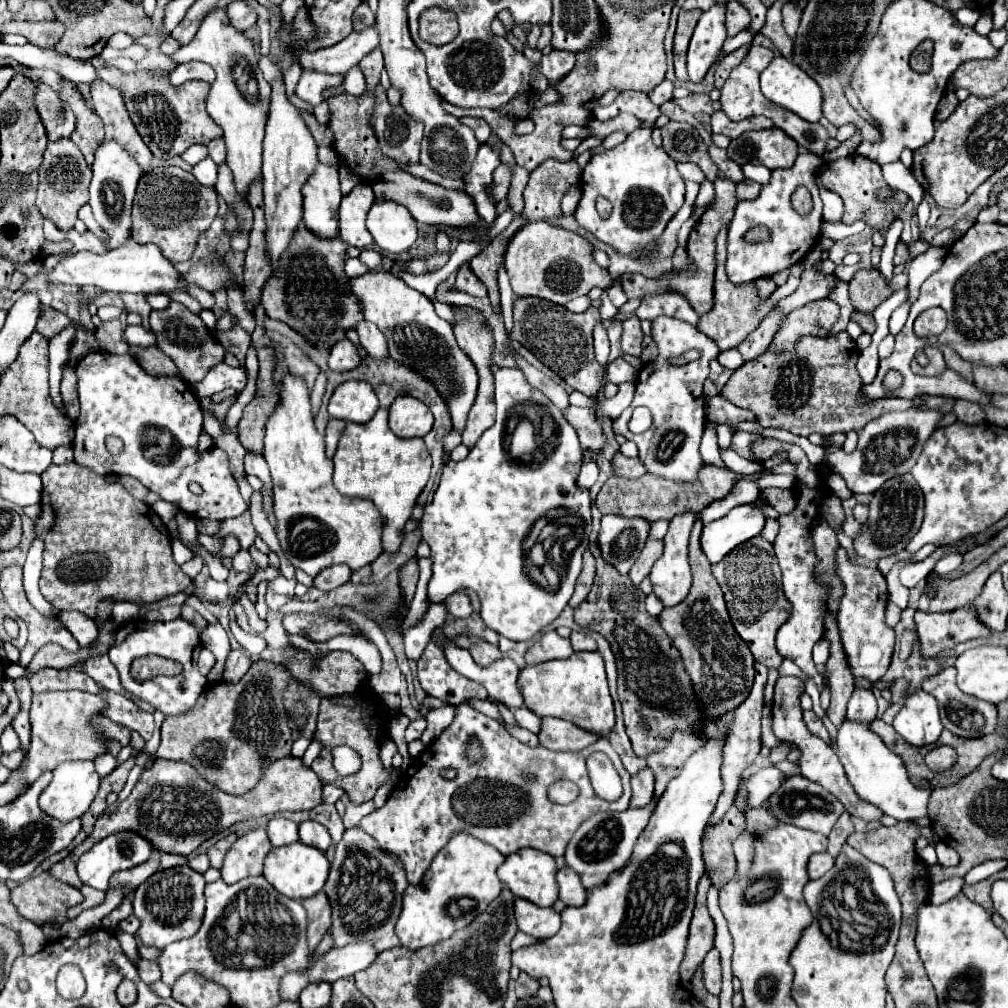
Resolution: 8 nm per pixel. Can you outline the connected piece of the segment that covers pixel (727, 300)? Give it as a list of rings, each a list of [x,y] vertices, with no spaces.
[[[724,226],[724,230],[720,230],[718,238],[716,238],[716,278],[714,278],[714,306],[710,312],[700,316],[698,322],[698,330],[708,334],[720,350],[728,350],[728,348],[736,348],[754,328],[758,328],[760,320],[774,308],[776,302],[780,302],[782,298],[792,294],[799,285],[800,276],[803,272],[804,265],[797,262],[789,268],[789,279],[783,286],[778,286],[770,296],[760,298],[758,290],[754,288],[754,282],[746,282],[746,284],[732,284],[724,272],[724,260],[726,260],[726,230],[728,226]]]

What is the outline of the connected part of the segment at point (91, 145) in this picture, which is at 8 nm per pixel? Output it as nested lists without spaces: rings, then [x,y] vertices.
[[[66,82],[62,88],[64,88],[64,90],[62,90],[60,96],[62,96],[62,100],[66,100],[66,102],[72,106],[72,110],[74,110],[74,114],[76,114],[76,120],[78,120],[78,122],[76,122],[76,130],[72,132],[70,138],[74,140],[74,144],[78,144],[78,148],[80,148],[80,152],[84,154],[86,162],[92,164],[92,160],[94,160],[94,148],[96,148],[96,144],[102,142],[102,138],[104,138],[102,120],[100,120],[98,114],[90,112],[80,98],[74,96],[76,86],[74,86],[72,82]]]

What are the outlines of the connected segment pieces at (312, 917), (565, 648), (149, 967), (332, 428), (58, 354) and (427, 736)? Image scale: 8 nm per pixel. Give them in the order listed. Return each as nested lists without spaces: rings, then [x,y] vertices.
[[[318,892],[316,896],[306,898],[302,904],[308,912],[308,944],[312,952],[330,928],[330,900],[326,900],[324,892]]]
[[[546,632],[538,638],[538,642],[526,652],[526,664],[542,664],[556,658],[568,658],[572,654],[572,644],[566,638],[560,638],[556,632]]]
[[[140,960],[140,964],[138,964],[138,972],[140,972],[140,978],[142,978],[146,984],[160,980],[160,968],[158,968],[156,962]]]
[[[330,420],[328,422],[326,436],[324,436],[326,438],[326,456],[328,458],[334,456],[334,450],[336,450],[336,444],[338,444],[338,438],[340,438],[344,426],[346,426],[346,422],[342,422],[342,420]]]
[[[74,322],[66,332],[60,332],[50,340],[50,394],[54,398],[54,404],[58,410],[62,410],[60,400],[60,378],[62,378],[62,366],[70,358],[70,340],[74,340]]]
[[[444,706],[444,708],[438,708],[438,710],[430,710],[424,718],[428,722],[424,734],[422,734],[422,742],[424,744],[430,744],[434,738],[438,738],[442,734],[444,728],[450,726],[450,722],[454,720],[456,716],[456,708],[454,706]]]

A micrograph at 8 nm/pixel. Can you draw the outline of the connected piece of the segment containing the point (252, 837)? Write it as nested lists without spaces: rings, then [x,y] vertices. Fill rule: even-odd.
[[[256,828],[240,836],[228,850],[222,866],[222,880],[234,884],[248,876],[262,874],[262,862],[270,852],[270,840],[264,828]]]

